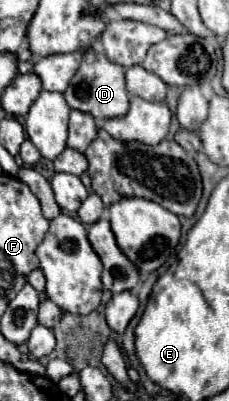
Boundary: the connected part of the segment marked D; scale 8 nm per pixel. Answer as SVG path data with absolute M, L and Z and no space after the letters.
M87 50L83 54L81 66L69 82L65 90L65 100L71 108L81 112L91 112L97 120L125 116L129 108L129 96L125 90L125 68L119 64L111 64L103 52Z

